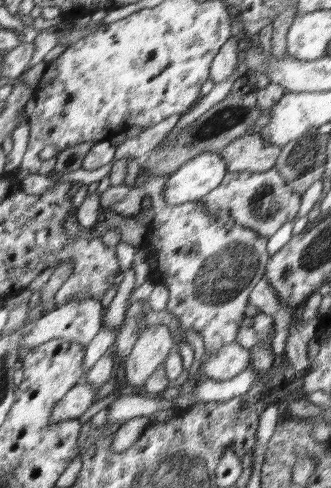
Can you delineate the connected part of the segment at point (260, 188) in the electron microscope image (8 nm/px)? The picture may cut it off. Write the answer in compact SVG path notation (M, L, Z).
M273 167L263 172L229 171L224 181L200 200L205 202L209 212L228 211L240 225L257 231L261 237L271 237L286 221L297 218L301 193L293 191Z

